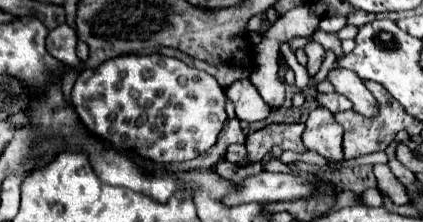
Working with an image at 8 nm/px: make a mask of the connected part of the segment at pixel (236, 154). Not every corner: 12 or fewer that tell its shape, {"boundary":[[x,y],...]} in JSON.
{"boundary":[[244,144],[227,148],[225,157],[233,164],[246,166],[247,151]]}

